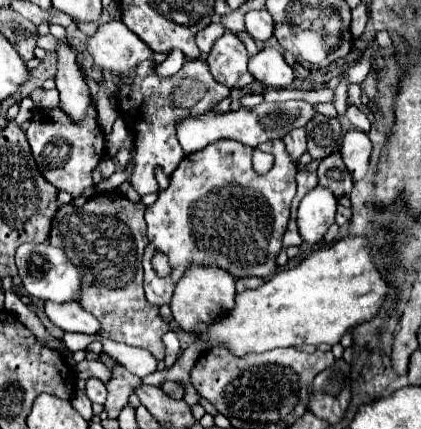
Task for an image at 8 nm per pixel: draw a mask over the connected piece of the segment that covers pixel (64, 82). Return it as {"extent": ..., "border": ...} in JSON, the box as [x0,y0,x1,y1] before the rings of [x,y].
{"extent":[51,25,89,121],"border":[[[51,25],[51,35],[57,39],[57,75],[55,75],[55,83],[57,83],[57,91],[59,91],[59,99],[61,99],[61,107],[63,111],[73,117],[75,121],[83,119],[87,107],[89,107],[89,87],[85,83],[85,77],[79,69],[77,63],[77,55],[73,53],[65,29],[61,25]]]}

